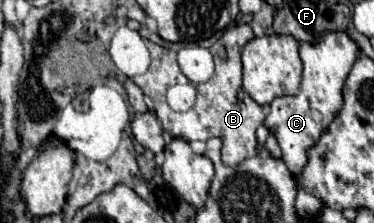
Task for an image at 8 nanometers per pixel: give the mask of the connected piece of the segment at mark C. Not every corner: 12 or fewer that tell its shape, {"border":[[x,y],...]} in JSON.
{"border":[[346,32],[302,44],[300,92],[264,126],[298,176],[340,112],[358,58]]}

